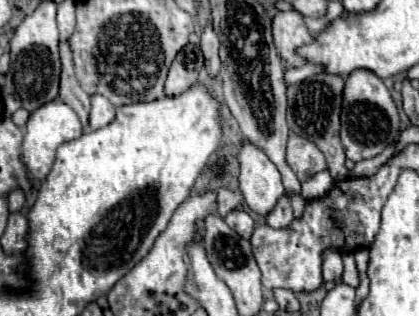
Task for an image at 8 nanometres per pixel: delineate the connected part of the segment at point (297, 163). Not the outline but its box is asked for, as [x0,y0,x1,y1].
[287,137,327,181]

